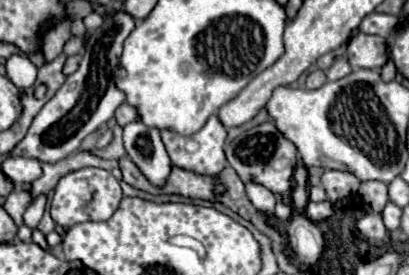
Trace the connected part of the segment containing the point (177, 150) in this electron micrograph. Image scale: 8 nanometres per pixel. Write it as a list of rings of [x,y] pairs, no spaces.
[[[210,116],[206,126],[192,136],[192,140],[198,144],[196,152],[186,150],[186,136],[180,136],[176,132],[164,130],[162,142],[170,154],[170,160],[174,166],[182,170],[190,170],[204,176],[216,176],[226,166],[224,156],[224,140],[226,140],[226,128],[216,116]]]

